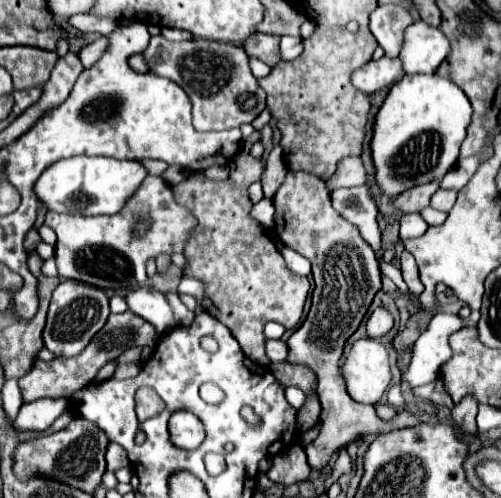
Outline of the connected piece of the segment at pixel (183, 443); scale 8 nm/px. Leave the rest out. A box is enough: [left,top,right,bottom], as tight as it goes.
[168,412,205,450]

